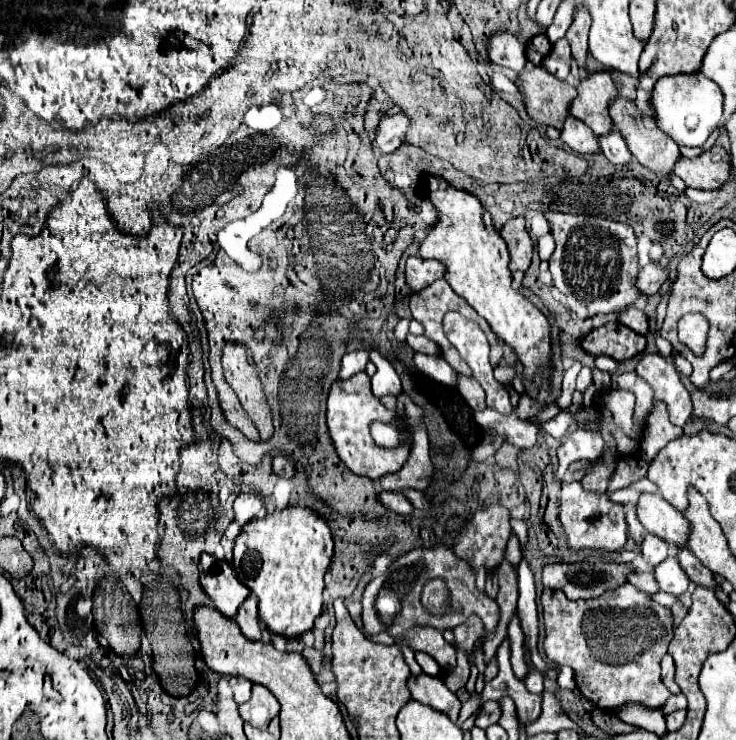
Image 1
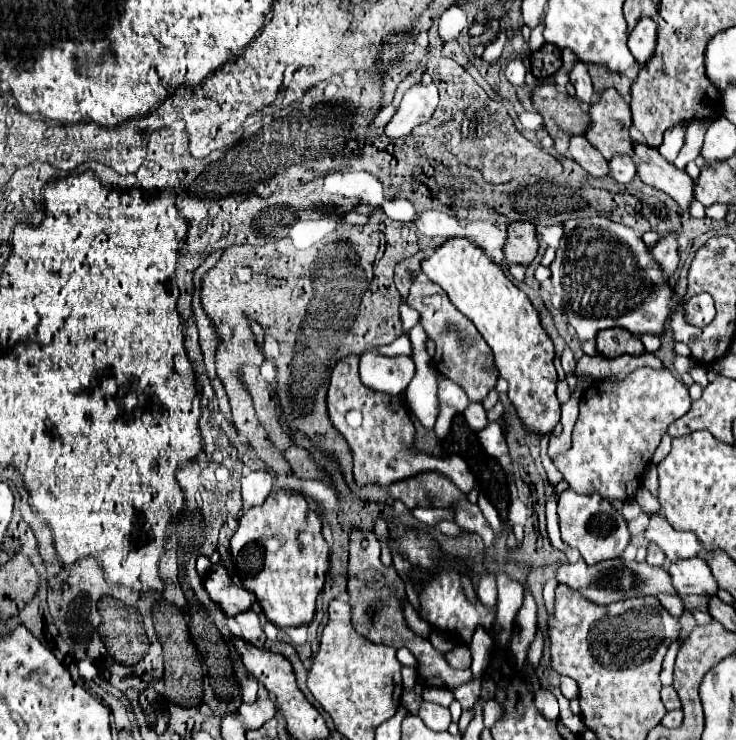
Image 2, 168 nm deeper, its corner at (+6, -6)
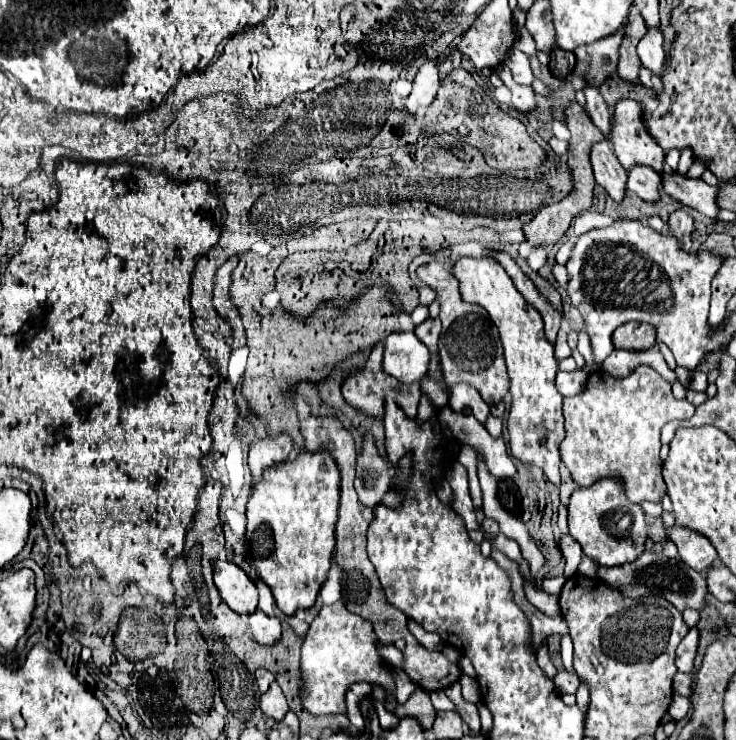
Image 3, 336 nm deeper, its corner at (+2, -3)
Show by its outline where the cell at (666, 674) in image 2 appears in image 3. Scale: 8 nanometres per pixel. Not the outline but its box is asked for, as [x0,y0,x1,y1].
[677,628,699,672]

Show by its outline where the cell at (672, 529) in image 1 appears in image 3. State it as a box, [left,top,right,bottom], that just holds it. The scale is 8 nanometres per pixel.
[667,526,719,574]

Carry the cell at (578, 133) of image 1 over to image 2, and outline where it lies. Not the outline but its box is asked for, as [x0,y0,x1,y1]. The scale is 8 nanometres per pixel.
[569,135,609,177]

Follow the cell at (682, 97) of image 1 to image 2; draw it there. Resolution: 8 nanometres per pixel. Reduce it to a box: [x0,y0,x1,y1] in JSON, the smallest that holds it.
[659,125,687,161]

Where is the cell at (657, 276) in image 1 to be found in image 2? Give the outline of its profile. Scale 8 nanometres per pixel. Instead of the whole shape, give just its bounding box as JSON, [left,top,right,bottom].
[651,235,679,281]

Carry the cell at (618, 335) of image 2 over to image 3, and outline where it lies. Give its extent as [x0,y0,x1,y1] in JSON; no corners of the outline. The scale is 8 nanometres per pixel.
[613,322,657,350]

